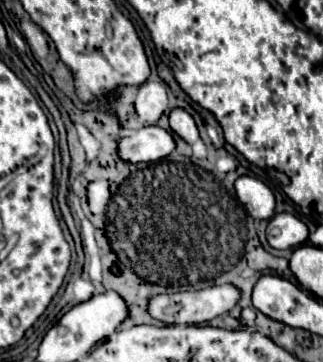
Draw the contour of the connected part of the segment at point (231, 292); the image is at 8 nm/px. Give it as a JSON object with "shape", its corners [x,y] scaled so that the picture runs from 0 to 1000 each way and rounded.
{"shape":[[[663,787],[619,804],[483,815],[458,831],[458,865],[514,898],[613,898],[706,865],[737,826],[743,804],[731,793]]]}

